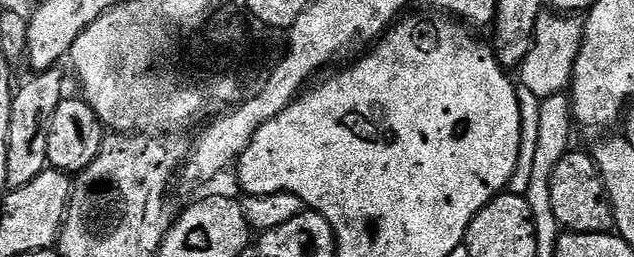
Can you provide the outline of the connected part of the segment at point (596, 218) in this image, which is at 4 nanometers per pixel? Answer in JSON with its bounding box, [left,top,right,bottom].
[549,151,615,232]

